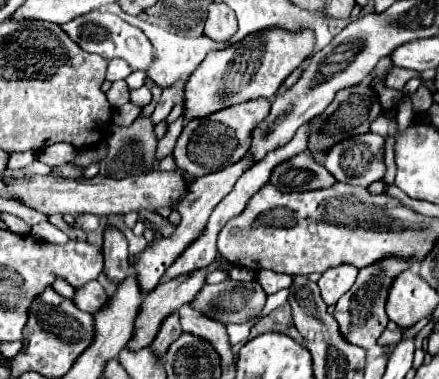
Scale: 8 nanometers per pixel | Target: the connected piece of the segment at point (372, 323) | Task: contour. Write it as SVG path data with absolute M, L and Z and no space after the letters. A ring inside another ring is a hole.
M383 259L377 261L375 265L369 265L365 269L359 271L355 285L349 289L349 293L345 293L345 297L339 299L339 303L335 305L335 321L339 323L339 331L343 333L343 339L359 345L367 351L367 357L379 357L385 347L377 345L379 335L385 331L387 327L387 313L385 313L385 303L387 303L387 291L393 283L393 279L411 267L411 259Z

